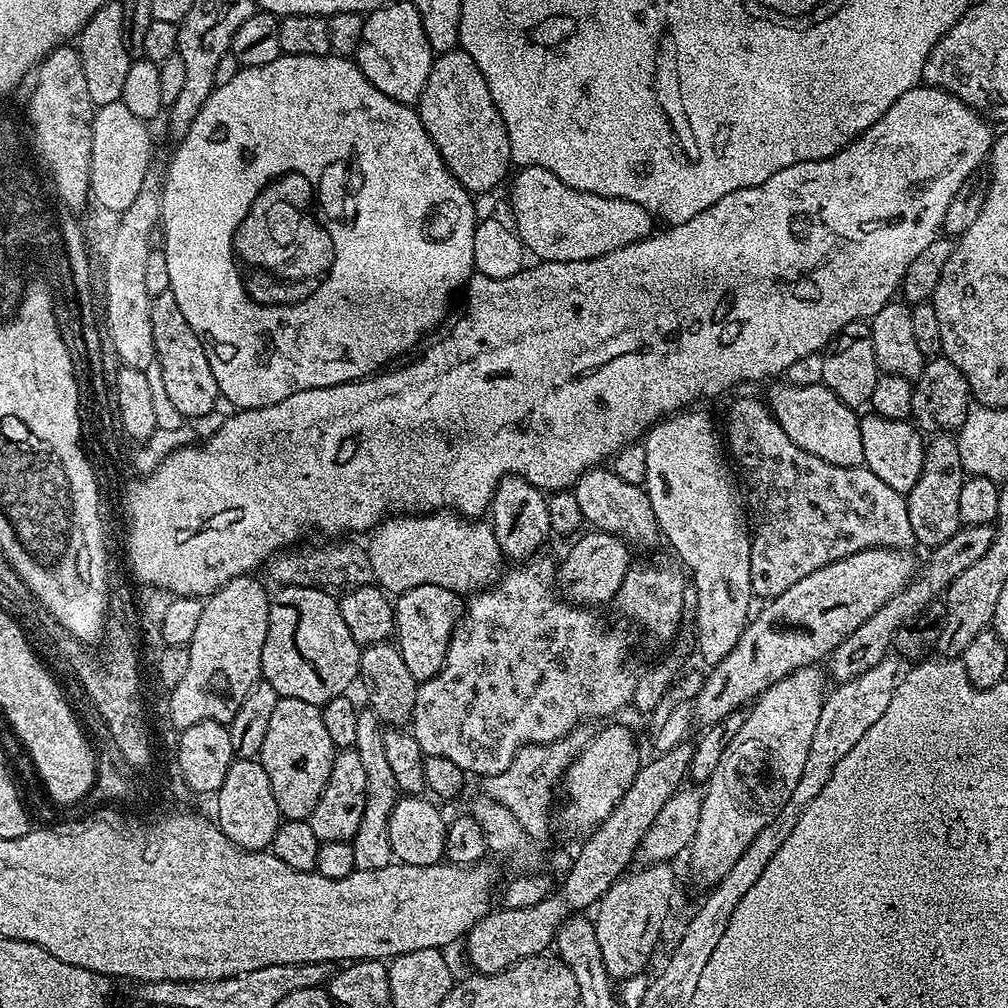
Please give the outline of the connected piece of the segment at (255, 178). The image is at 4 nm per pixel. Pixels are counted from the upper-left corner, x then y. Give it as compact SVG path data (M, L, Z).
M280 55L277 60L270 62L266 66L257 68L241 68L230 78L230 82L217 84L216 89L206 98L206 106L194 118L194 126L185 134L183 140L175 145L176 153L172 156L168 168L164 172L164 189L160 199L160 224L162 232L164 228L164 241L162 247L166 254L166 267L170 270L170 291L174 294L174 299L178 301L178 306L182 306L182 315L186 322L190 322L190 330L198 334L202 346L206 350L206 358L210 358L210 370L214 370L214 382L218 382L218 390L221 397L229 400L236 410L245 408L261 408L262 406L274 406L274 402L282 402L282 398L290 398L290 394L298 394L298 390L314 390L315 388L329 388L335 384L345 384L351 380L362 380L365 376L379 373L381 369L395 358L399 352L408 352L427 332L432 332L444 320L444 315L448 312L448 307L452 304L452 295L456 291L463 289L467 285L468 279L472 277L474 271L473 241L474 232L478 223L478 218L474 214L474 206L477 201L473 193L467 192L450 174L442 154L438 154L438 148L426 134L426 126L422 126L420 113L413 105L394 102L394 98L386 98L378 86L374 86L362 74L362 70L351 59L326 55L326 56L285 56Z

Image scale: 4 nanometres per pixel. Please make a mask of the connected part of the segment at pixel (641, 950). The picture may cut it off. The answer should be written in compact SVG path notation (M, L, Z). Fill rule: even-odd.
M649 864L637 867L615 880L606 890L606 894L595 905L594 923L598 934L598 946L602 950L602 962L606 962L606 970L612 975L613 981L621 982L645 971L648 959L656 952L656 943L664 932L664 923L668 920L668 907L672 904L672 895L676 892L676 876L672 873L673 865Z

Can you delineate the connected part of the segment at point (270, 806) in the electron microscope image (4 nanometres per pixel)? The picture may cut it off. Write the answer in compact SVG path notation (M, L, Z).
M233 759L230 770L226 770L226 782L222 782L219 792L215 793L216 816L222 834L230 838L248 852L263 852L271 845L274 834L282 822L278 802L274 802L274 790L270 790L270 778L266 778L266 770L259 759Z

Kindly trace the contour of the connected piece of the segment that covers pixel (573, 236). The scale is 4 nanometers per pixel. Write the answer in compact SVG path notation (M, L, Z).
M542 166L521 167L517 172L520 173L516 177L511 177L511 223L525 249L531 255L533 252L537 261L593 260L610 250L645 240L654 231L654 217L638 202L574 190Z

